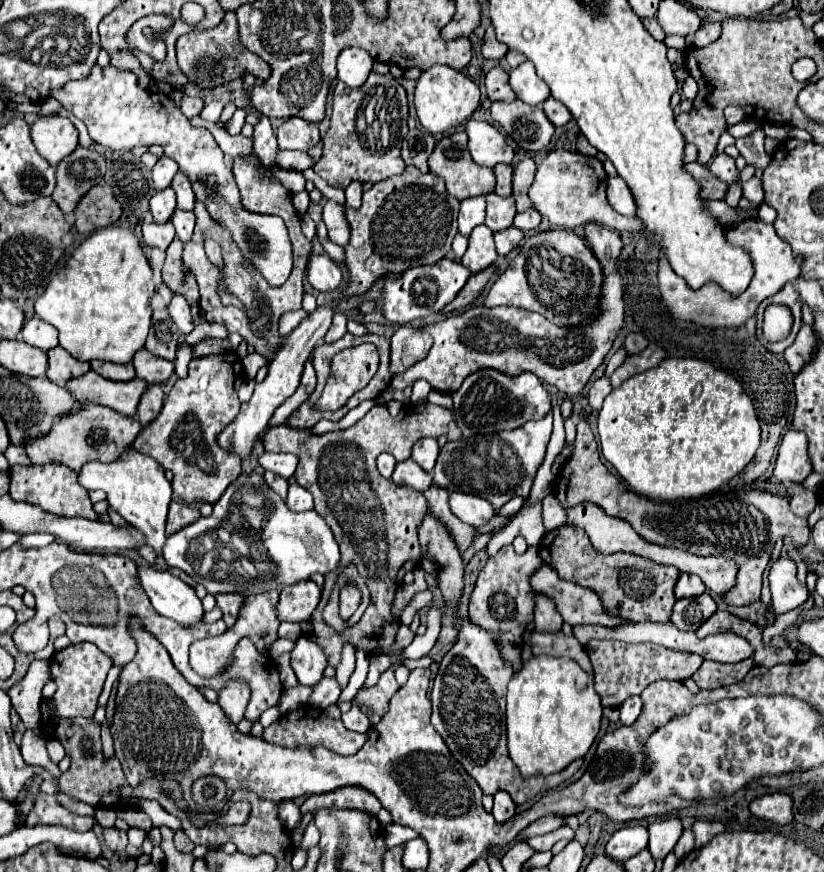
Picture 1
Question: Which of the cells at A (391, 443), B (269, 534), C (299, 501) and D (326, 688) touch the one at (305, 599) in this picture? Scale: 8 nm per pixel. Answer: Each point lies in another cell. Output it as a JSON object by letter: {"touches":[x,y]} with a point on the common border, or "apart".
{"A":{"touches":[314,609]},"B":{"touches":[295,584]},"C":"apart","D":"apart"}

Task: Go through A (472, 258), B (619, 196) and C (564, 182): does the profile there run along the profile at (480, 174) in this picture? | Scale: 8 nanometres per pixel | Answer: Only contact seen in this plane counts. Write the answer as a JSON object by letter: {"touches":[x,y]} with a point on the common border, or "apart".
{"A":"apart","B":"apart","C":"apart"}

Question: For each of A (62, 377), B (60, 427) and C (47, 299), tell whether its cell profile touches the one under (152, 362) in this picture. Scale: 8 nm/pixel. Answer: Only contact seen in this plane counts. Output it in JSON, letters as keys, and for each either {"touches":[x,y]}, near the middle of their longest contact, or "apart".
{"A":"apart","B":"apart","C":{"touches":[136,353]}}

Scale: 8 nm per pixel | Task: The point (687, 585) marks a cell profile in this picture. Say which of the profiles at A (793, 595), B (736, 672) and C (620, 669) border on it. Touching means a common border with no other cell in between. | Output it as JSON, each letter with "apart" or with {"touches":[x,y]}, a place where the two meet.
{"A":"apart","B":"apart","C":"apart"}

